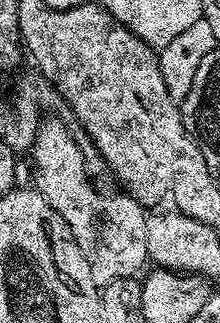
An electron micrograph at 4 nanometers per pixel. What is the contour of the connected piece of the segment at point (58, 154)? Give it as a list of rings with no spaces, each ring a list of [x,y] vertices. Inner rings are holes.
[[[43,119],[39,124],[36,139],[29,150],[29,161],[33,166],[33,185],[44,199],[65,219],[73,239],[79,250],[83,252],[83,259],[89,263],[91,274],[96,283],[106,283],[118,277],[135,277],[143,264],[148,264],[149,258],[145,247],[145,227],[147,213],[134,197],[126,192],[98,193],[87,179],[87,161],[79,150],[66,125],[55,119]]]

